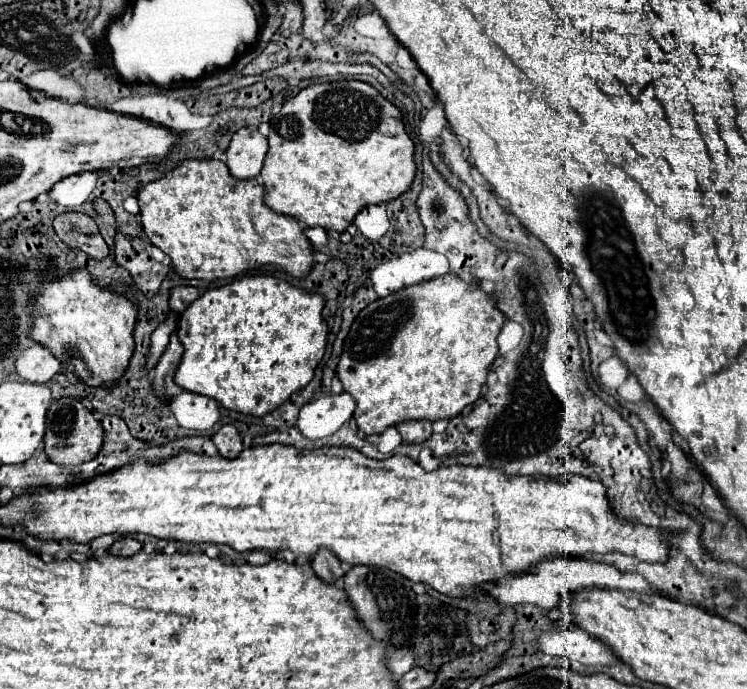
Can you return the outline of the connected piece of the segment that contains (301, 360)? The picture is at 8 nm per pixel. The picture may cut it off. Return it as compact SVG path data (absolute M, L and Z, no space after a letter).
M243 275L227 285L207 289L179 317L177 337L185 351L175 369L175 383L245 415L263 417L275 411L313 379L313 371L325 353L327 325L321 317L323 305L321 295L307 293L271 275Z

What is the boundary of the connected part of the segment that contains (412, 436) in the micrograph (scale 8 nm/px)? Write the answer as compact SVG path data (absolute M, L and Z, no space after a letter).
M407 421L397 425L403 443L423 443L431 437L431 423L429 421Z

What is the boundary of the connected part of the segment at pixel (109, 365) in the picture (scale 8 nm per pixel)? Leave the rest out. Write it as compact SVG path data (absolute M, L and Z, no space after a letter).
M87 271L45 285L31 307L31 315L31 339L47 347L67 371L79 375L87 385L111 385L123 375L133 355L135 305L109 289L97 287Z

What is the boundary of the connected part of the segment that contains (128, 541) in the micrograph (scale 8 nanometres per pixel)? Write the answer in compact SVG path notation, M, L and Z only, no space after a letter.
M121 537L109 547L109 553L115 555L115 557L131 557L139 551L141 551L141 543L131 539L131 537Z

